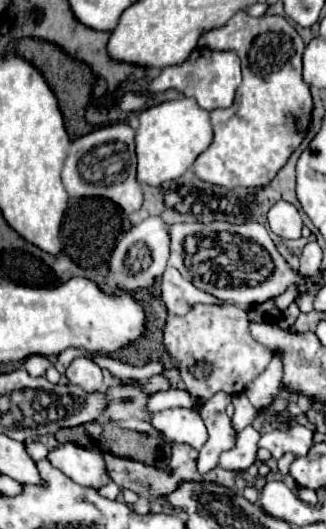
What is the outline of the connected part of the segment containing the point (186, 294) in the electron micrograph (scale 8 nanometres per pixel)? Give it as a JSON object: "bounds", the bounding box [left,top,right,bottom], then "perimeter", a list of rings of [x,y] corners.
{"bounds":[161,267,225,315],"perimeter":[[[169,267],[161,277],[161,299],[173,315],[185,315],[199,303],[225,305],[223,299],[217,299],[191,285],[191,281],[183,279],[175,267]]]}

